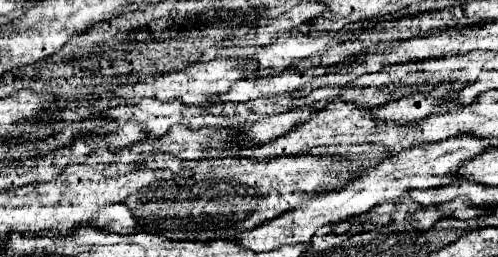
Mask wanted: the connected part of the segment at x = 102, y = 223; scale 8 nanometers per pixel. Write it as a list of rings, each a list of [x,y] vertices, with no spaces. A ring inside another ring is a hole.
[[[115,204],[107,210],[101,210],[99,214],[95,214],[95,218],[91,218],[91,226],[117,234],[133,234],[135,230],[139,230],[137,220],[127,204]]]

